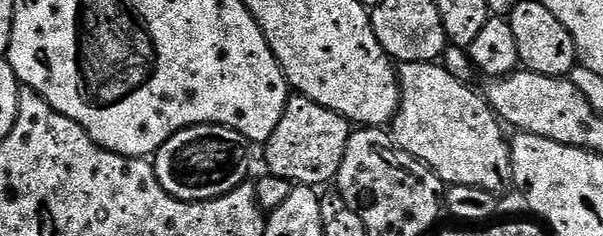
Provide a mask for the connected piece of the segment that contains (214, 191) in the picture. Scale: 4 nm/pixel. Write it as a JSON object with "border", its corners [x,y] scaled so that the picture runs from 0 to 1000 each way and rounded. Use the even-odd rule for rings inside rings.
{"border":[[[323,525],[289,568],[257,644],[255,708],[275,822],[297,847],[335,856],[381,822],[413,758],[416,636],[408,581],[375,534]]]}

